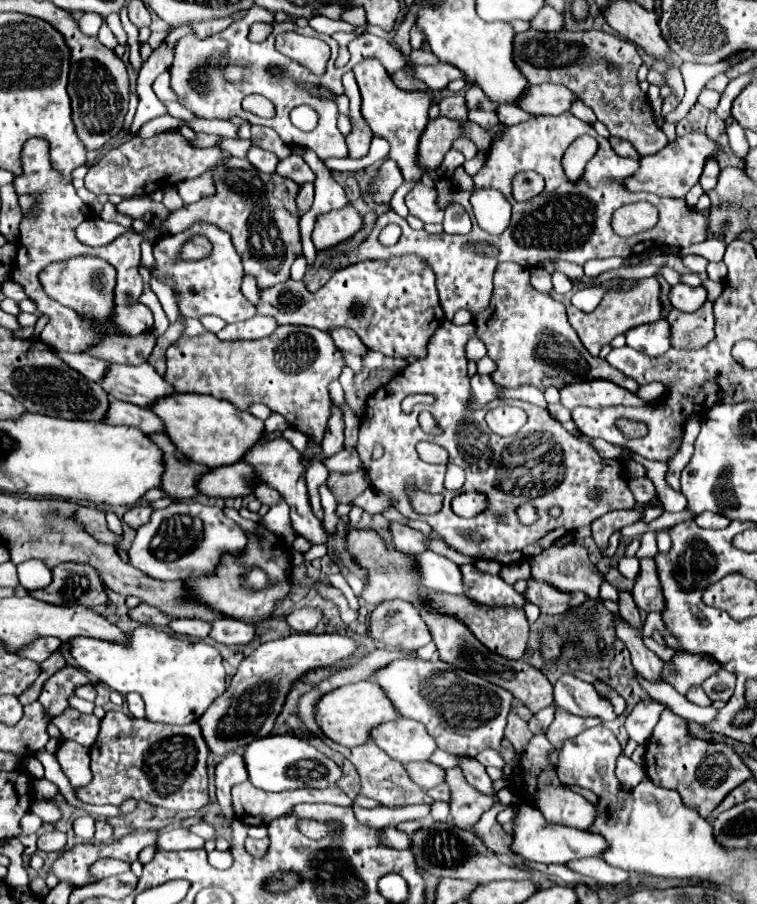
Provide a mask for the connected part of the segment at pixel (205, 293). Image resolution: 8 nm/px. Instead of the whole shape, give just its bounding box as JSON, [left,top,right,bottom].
[153,225,256,323]

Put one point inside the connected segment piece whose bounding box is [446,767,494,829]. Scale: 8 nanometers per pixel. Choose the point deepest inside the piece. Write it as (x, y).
(467, 805)

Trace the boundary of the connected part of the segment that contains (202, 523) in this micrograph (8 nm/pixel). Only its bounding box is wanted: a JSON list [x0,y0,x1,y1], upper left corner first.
[128,503,248,581]

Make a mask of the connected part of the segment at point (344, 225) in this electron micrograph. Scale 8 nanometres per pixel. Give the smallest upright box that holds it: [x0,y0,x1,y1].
[312,205,364,251]

